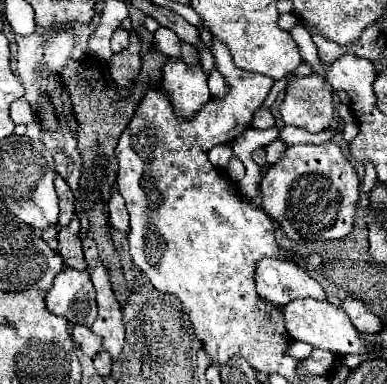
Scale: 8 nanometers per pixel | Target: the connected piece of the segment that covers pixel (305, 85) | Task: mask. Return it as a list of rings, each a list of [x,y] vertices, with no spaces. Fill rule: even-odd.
[[[320,74],[292,76],[286,84],[286,98],[280,114],[284,124],[304,128],[308,132],[322,132],[334,120],[332,86]]]

